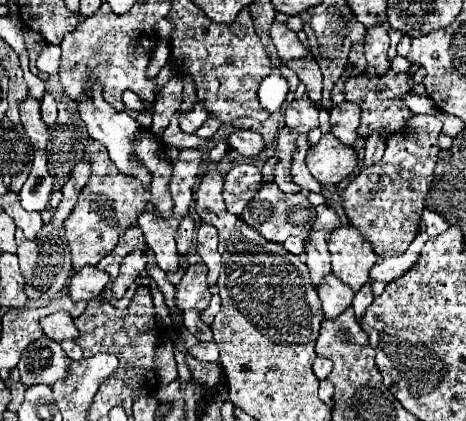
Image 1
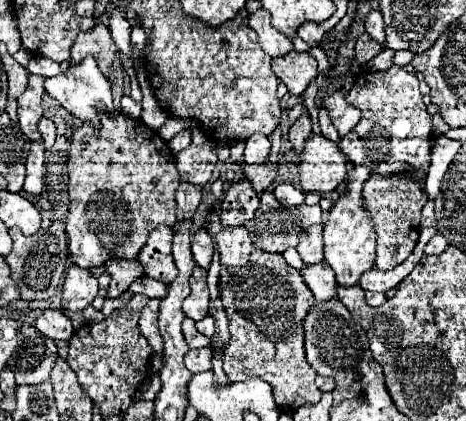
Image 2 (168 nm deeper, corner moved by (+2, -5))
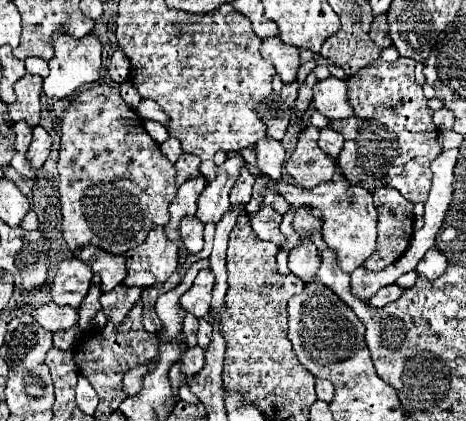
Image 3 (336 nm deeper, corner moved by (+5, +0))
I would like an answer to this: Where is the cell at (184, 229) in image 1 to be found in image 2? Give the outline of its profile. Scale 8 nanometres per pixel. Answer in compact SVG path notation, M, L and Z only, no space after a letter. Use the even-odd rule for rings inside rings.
M180 179L180 187L176 191L176 203L178 203L178 221L182 221L184 217L192 217L200 205L200 197L202 197L202 187L200 185L192 185L186 179Z

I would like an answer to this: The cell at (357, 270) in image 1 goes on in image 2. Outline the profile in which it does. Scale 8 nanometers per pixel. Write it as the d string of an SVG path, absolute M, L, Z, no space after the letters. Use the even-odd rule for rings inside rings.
M354 167L354 173L344 189L344 193L334 201L328 221L324 223L324 259L336 273L338 285L356 285L358 277L374 267L376 259L376 231L370 213L364 209L362 187L368 181L370 171L366 167Z

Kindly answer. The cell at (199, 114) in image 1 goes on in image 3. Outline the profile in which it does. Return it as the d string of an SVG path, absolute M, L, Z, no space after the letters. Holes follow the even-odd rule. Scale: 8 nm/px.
M171 136L171 138L167 138L167 140L161 144L161 152L163 152L171 162L177 162L177 158L183 154L179 140L175 140L173 136Z

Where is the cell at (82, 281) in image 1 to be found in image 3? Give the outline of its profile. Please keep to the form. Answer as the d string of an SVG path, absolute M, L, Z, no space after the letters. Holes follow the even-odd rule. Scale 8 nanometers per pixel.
M79 258L63 260L59 264L57 276L55 276L53 288L51 288L53 302L61 304L61 306L77 308L89 292L91 278L93 278L93 272L91 272L91 268L87 268L87 264L83 264L83 260L79 260Z

